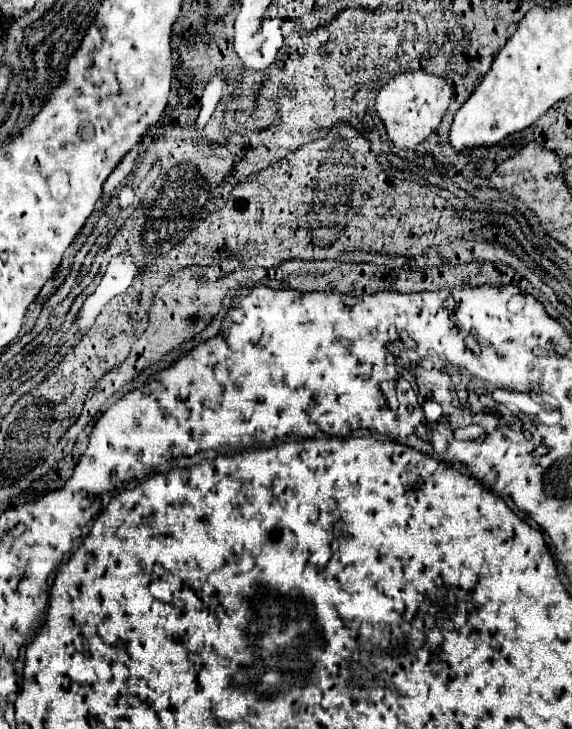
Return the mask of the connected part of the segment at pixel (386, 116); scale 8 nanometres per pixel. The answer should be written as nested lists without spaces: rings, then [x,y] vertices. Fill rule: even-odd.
[[[408,71],[408,73],[400,73],[378,91],[374,107],[392,143],[400,149],[416,149],[416,145],[422,143],[440,125],[450,105],[450,97],[452,97],[450,85],[442,77],[424,71]]]

